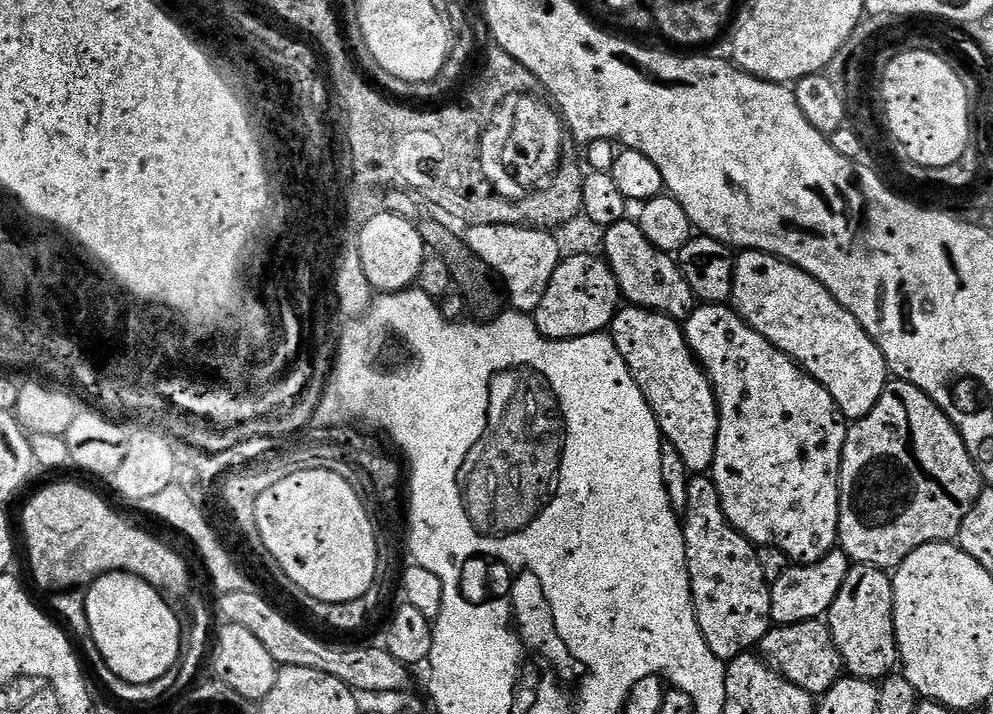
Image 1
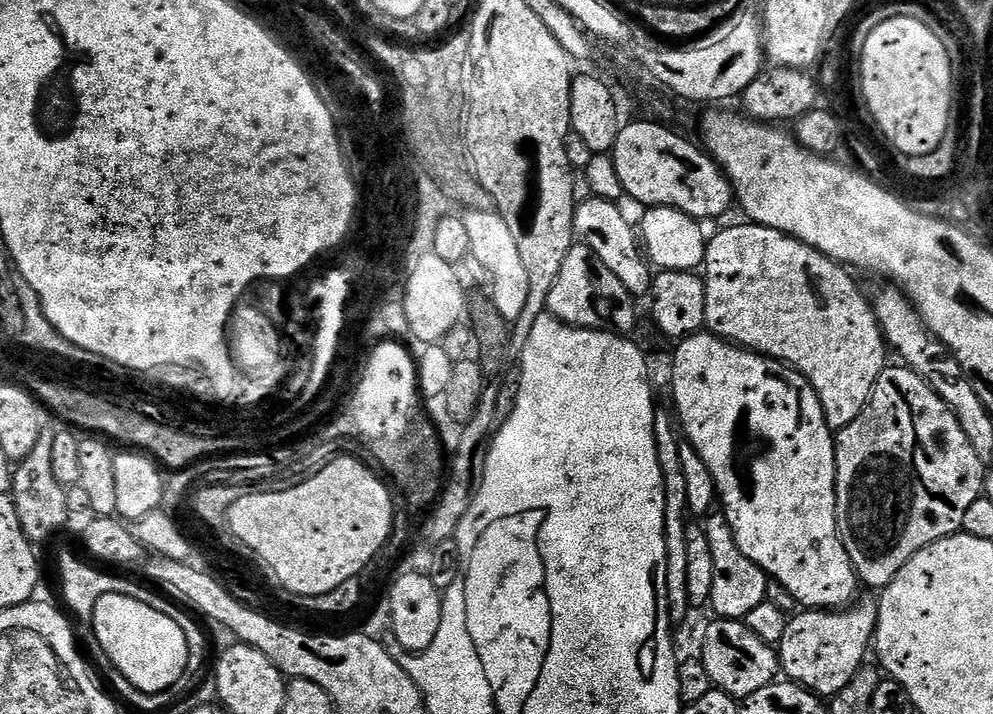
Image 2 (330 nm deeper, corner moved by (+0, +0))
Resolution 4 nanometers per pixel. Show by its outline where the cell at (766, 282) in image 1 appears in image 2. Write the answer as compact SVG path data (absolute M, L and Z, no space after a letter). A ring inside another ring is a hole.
M743 223L724 228L713 240L711 237L707 241L702 265L707 331L730 344L771 356L801 372L822 402L828 427L839 430L850 426L870 402L874 382L878 382L884 372L884 359L890 356L884 330L876 321L875 307L869 297L867 300L860 293L859 286L852 281L853 273L845 265L837 264L785 232L761 224Z

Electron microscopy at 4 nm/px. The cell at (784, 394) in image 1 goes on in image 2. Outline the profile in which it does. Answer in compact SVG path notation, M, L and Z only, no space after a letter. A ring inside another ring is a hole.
M701 330L694 336L685 336L675 348L676 353L672 356L672 400L676 403L674 412L687 443L691 444L702 462L706 462L714 478L718 504L730 522L730 530L738 542L738 550L746 554L746 558L750 558L750 562L754 562L769 578L780 582L794 596L797 605L805 609L840 610L853 603L858 596L858 577L850 562L850 554L846 554L846 546L842 546L840 541L840 531L836 529L836 441L833 429L828 427L824 417L822 402L810 382L801 372L789 368L780 360L730 344L707 330Z

